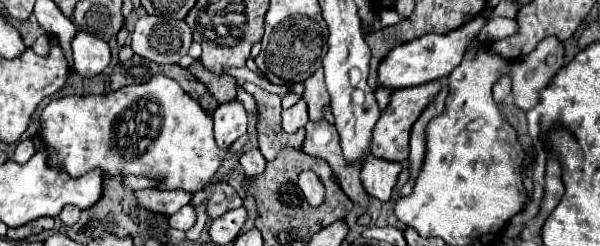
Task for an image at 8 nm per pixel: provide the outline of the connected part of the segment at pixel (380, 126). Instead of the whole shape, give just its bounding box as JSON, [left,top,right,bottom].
[371,83,441,161]

